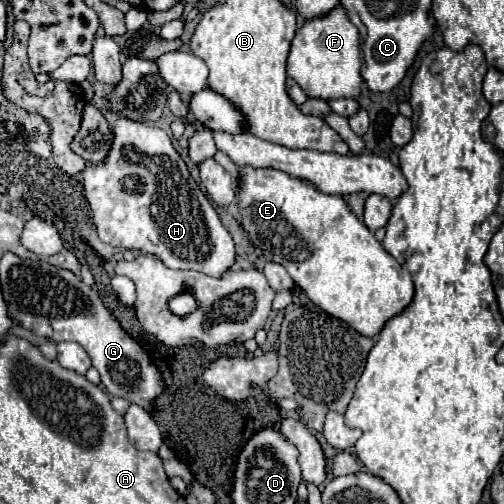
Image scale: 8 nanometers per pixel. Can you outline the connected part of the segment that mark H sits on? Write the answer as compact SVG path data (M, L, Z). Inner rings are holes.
M118 116L114 124L114 146L106 162L84 170L84 196L90 204L100 240L110 246L150 254L168 264L168 268L188 268L208 276L222 276L234 264L234 242L230 232L222 226L216 210L192 180L184 160L162 128Z

